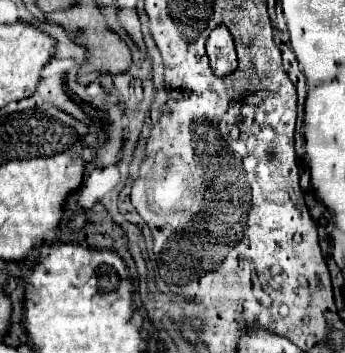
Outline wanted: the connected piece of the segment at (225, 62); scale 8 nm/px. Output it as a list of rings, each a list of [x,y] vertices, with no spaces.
[[[217,27],[207,39],[207,55],[217,77],[225,77],[237,69],[237,55],[233,37],[227,27]]]

